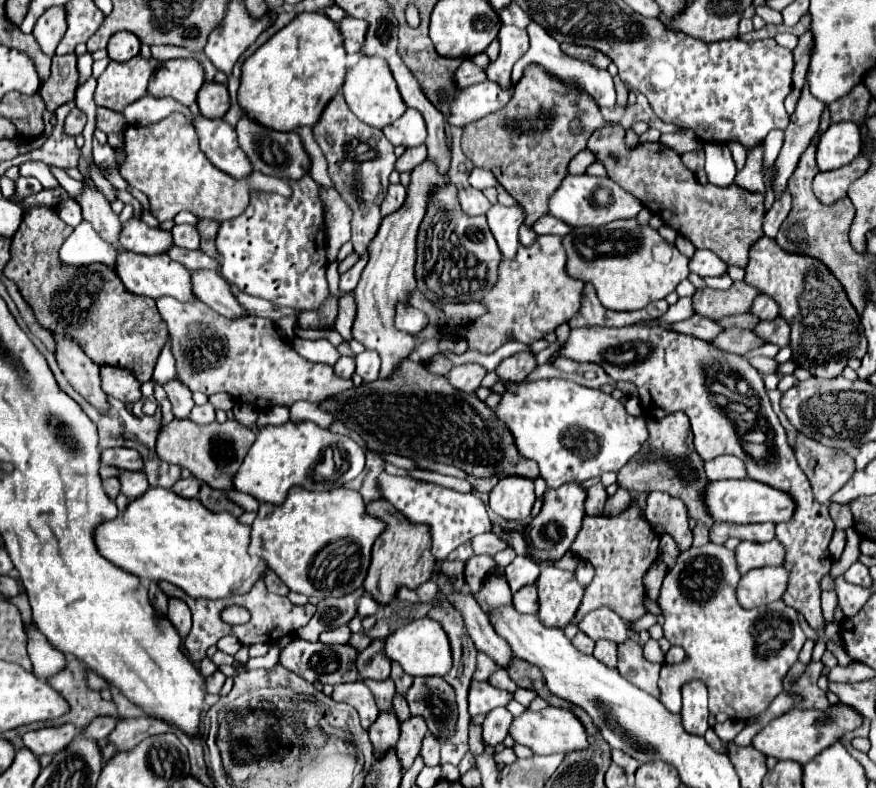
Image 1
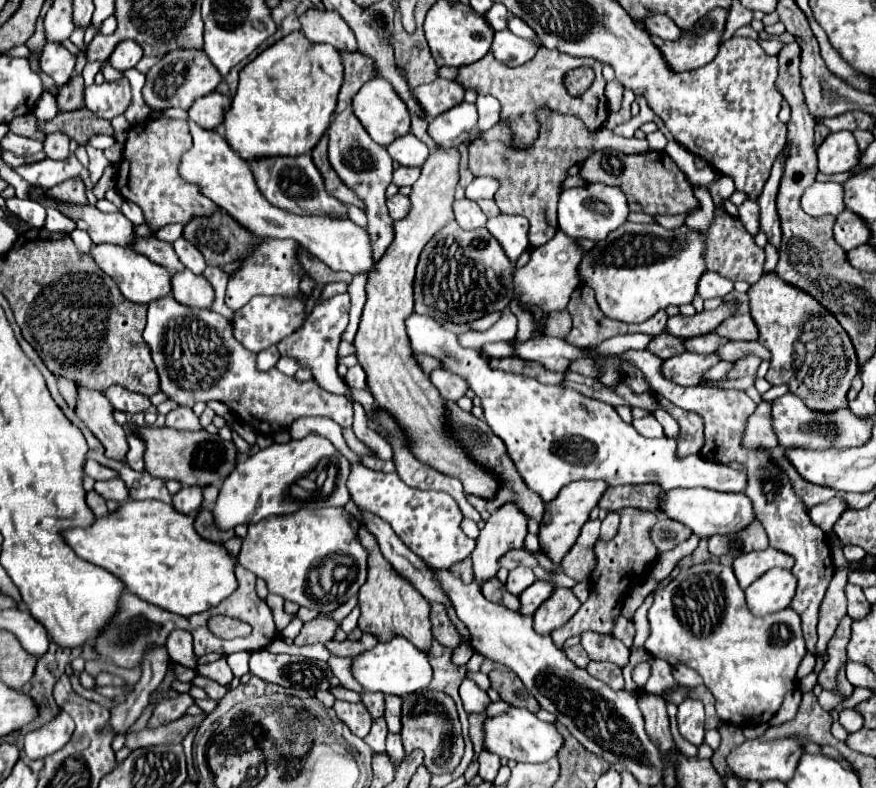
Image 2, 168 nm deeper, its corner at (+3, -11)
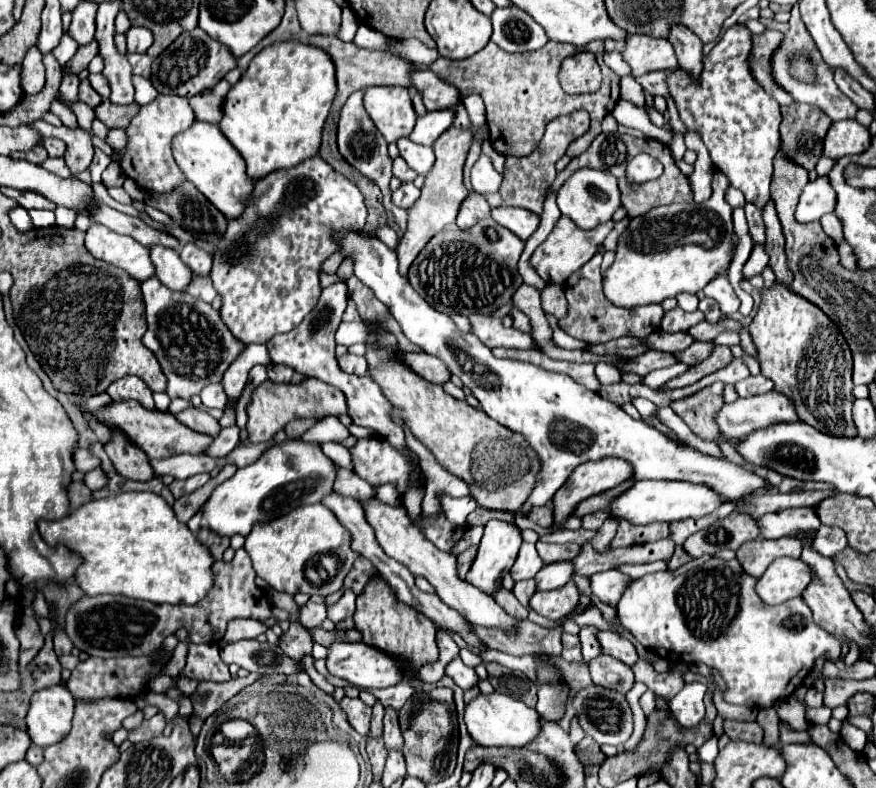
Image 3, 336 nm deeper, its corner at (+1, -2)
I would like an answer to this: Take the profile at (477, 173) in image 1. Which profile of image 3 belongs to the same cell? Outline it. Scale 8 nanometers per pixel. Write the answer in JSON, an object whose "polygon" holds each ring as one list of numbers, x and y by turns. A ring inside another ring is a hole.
{"polygon":[[483,153,471,169,471,183,475,193,495,193,501,187,503,177,495,171,491,159]]}

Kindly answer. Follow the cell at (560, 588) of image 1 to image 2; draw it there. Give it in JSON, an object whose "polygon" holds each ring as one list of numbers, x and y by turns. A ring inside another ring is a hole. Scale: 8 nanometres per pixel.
{"polygon":[[555,588,555,592,539,606,539,610,533,614,533,628,539,634,551,634,555,628,561,628,567,620,573,618,573,614,579,610,581,602,569,588]]}

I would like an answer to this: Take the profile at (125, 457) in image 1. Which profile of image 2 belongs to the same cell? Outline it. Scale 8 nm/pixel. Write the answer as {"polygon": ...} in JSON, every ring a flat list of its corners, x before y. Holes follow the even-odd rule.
{"polygon":[[87,460,85,462,85,474,91,476,93,480,107,480,107,478,119,478,117,472,111,472,111,468,95,462,95,460]]}

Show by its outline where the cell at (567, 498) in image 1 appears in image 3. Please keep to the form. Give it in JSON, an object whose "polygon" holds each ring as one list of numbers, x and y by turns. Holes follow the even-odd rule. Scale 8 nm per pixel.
{"polygon":[[597,459,597,463,583,463,569,475,569,483,553,495,555,521,565,521,573,507,593,493,617,487,621,481,633,477,633,469,623,459]]}

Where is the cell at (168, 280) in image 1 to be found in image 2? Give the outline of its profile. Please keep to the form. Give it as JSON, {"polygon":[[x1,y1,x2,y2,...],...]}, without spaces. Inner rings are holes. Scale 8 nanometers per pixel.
{"polygon":[[97,244,93,248,93,258,95,258,97,266,115,280,121,294,135,304,149,304,151,300,171,294,171,276,173,274,167,268,153,264,143,254,137,254,135,250,125,250,125,248,111,246,111,244]]}

